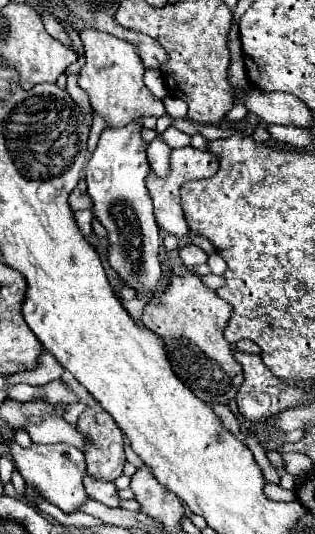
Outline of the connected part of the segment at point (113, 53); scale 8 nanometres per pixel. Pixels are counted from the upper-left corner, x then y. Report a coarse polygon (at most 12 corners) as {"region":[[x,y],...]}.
{"region":[[83,28],[77,84],[121,128],[165,114],[133,44]]}

